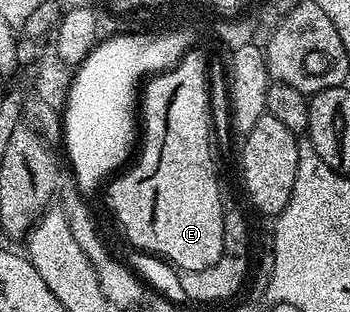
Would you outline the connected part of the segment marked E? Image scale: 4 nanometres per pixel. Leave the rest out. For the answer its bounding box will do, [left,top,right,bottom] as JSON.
[107,50,225,271]

